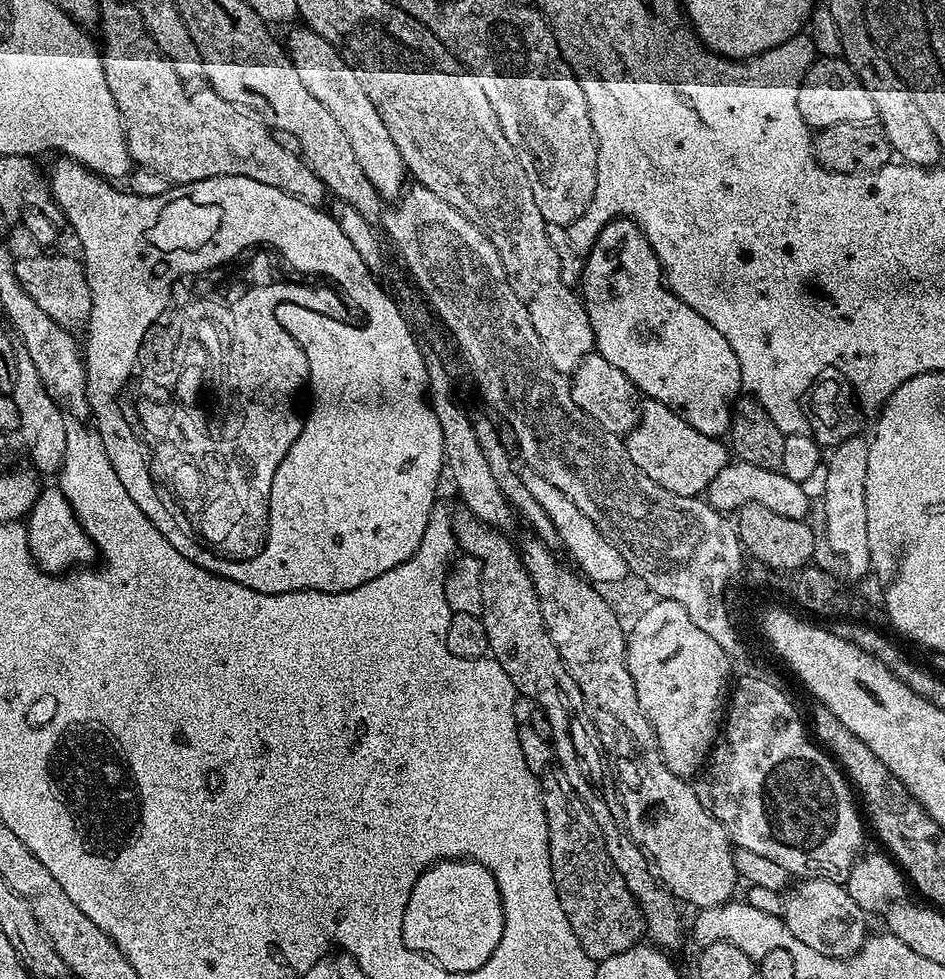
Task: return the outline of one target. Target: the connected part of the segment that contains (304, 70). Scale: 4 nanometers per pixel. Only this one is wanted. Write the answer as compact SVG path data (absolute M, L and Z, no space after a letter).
M299 27L290 29L286 39L286 51L294 70L298 70L298 78L302 78L306 90L310 90L310 94L330 110L338 126L342 126L346 138L350 138L350 147L358 157L358 166L362 166L362 174L370 178L376 193L385 201L395 201L405 191L406 169L398 146L394 146L394 138L390 138L390 130L386 130L386 122L382 122L374 102L370 102L366 90L362 90L362 82L358 82L358 74L346 66L339 50L313 28Z

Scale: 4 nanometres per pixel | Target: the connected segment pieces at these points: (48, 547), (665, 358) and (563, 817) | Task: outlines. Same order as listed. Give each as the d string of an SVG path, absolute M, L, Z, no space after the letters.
M59 486L41 487L38 498L26 517L26 527L28 530L28 549L32 559L43 571L56 574L76 565L87 565L92 562L92 559L97 559L98 553L92 538L85 534L84 527L76 518L76 511L73 510L70 501L62 494Z
M627 218L611 220L598 234L596 245L586 253L583 261L583 288L582 303L599 356L606 358L610 366L622 370L637 393L662 402L694 430L707 436L723 437L732 421L732 406L742 392L738 358L722 334L694 314L666 287L650 242L635 222Z
M558 766L543 773L538 783L548 827L552 881L582 950L599 962L635 948L646 936L644 916L606 850L598 822L594 822L586 802L574 794L569 779Z

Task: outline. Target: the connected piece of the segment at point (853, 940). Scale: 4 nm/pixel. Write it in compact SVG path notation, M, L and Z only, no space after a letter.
M804 878L793 883L784 896L782 919L798 942L835 960L852 956L863 946L870 932L864 921L867 920L866 913L854 898L850 898L847 887L832 878Z

